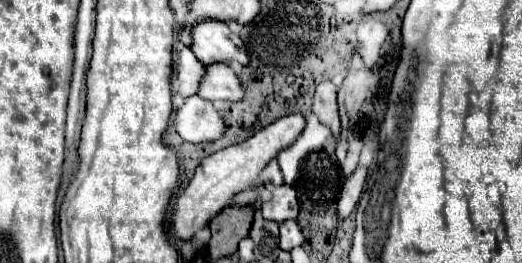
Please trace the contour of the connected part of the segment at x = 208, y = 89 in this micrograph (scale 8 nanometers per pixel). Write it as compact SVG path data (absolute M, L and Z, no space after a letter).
M224 63L206 65L204 77L198 87L198 95L208 101L240 101L242 99L242 85L236 73Z

